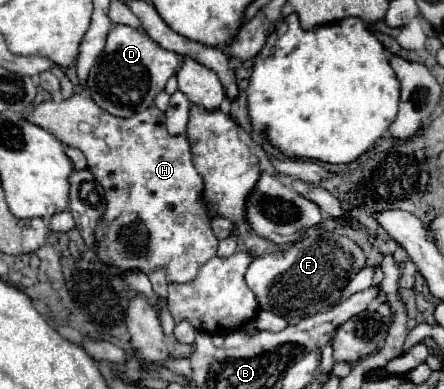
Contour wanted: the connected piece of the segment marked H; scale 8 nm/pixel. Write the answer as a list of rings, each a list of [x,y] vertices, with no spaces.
[[[73,94],[61,102],[41,102],[33,112],[23,114],[25,120],[53,132],[63,144],[79,148],[85,158],[89,172],[105,188],[107,210],[97,224],[97,256],[103,264],[111,266],[111,274],[121,274],[129,268],[141,268],[149,274],[153,268],[165,268],[169,282],[191,282],[195,280],[199,268],[209,262],[219,240],[215,238],[207,208],[203,202],[203,178],[193,166],[191,148],[187,136],[171,136],[165,128],[165,114],[149,106],[143,112],[135,112],[129,118],[117,118],[103,108],[99,108],[89,94]]]

